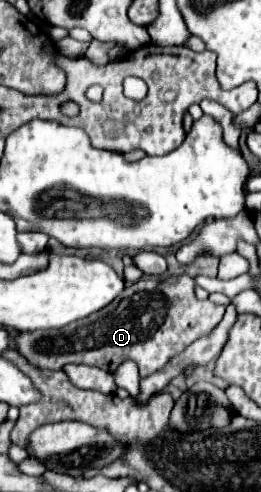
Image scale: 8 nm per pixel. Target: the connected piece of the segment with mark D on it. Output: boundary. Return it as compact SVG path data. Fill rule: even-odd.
M180 275L180 277L168 277L168 279L140 279L132 285L128 285L118 297L116 301L112 301L108 307L100 309L98 313L92 313L68 327L62 329L48 329L48 331L32 331L32 333L20 333L18 335L18 351L36 367L40 369L50 369L50 371L58 371L68 363L86 363L86 365L94 365L100 367L108 373L114 373L124 361L136 361L140 377L150 377L152 373L156 373L158 369L164 369L164 365L180 355L188 345L192 345L198 337L210 333L222 319L226 307L224 305L216 305L210 299L198 299L196 293L196 283L192 277L188 275Z

